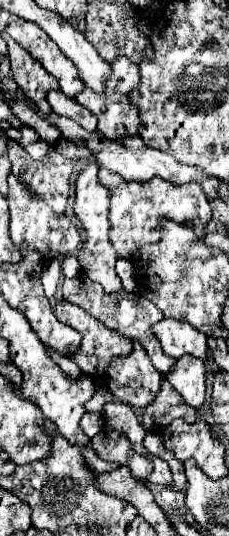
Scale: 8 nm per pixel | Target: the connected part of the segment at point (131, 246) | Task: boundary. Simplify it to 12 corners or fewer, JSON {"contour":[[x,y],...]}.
{"contour":[[100,169],[110,243],[120,259],[160,239],[158,217],[190,219],[204,239],[198,183],[134,183]]}

